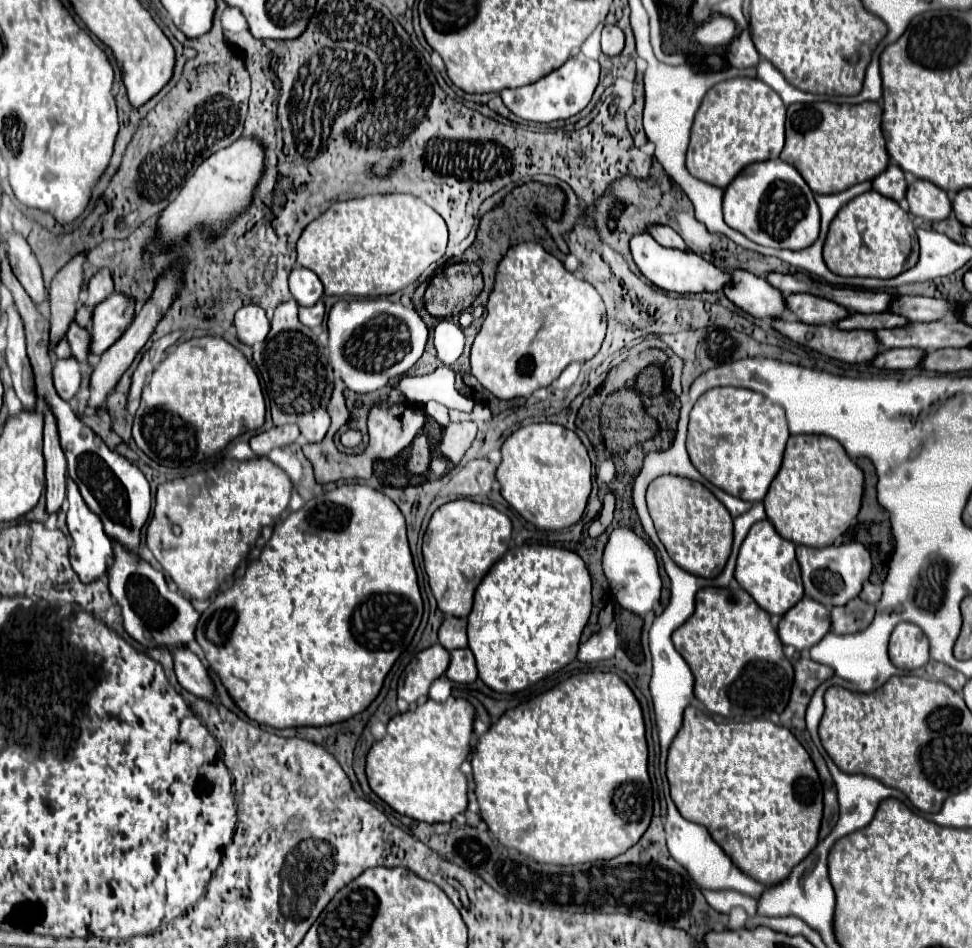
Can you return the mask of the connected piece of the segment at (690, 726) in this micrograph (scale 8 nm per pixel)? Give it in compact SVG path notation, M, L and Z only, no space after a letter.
M687 707L685 709L685 715L683 715L683 725L677 733L677 737L673 739L671 747L669 747L669 757L667 757L667 779L669 779L669 787L671 787L671 799L675 801L679 813L693 821L693 823L699 823L703 827L709 829L711 837L715 839L715 843L735 861L735 865L741 867L741 871L745 871L749 877L753 877L755 881L763 883L763 885L777 885L781 881L785 881L789 877L789 873L793 871L793 867L805 859L813 847L817 845L817 839L819 839L819 827L821 827L821 817L823 817L823 791L821 791L821 783L819 783L819 775L817 775L817 769L809 757L809 753L805 751L805 747L795 739L793 733L789 733L789 729L781 727L781 725L775 725L767 719L749 719L749 721L739 721L739 719L725 719L724 721L735 721L742 723L717 723L713 721L707 713L695 709L695 707Z

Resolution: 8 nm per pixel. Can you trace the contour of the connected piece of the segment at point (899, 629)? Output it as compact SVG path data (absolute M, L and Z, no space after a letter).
M899 623L889 641L889 659L897 669L911 671L929 661L929 641L913 623Z

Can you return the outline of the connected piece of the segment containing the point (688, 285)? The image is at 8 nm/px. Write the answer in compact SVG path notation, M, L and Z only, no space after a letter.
M641 233L631 239L631 255L633 255L637 267L641 269L641 273L663 291L717 293L717 291L723 291L725 285L731 283L731 273L727 269L719 269L711 261L705 261L703 257L699 257L695 253L681 253L679 249L665 249L649 233Z

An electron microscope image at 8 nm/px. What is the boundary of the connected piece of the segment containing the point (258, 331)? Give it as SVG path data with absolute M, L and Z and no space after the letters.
M245 305L235 315L237 339L245 345L261 343L269 333L269 319L259 305Z

